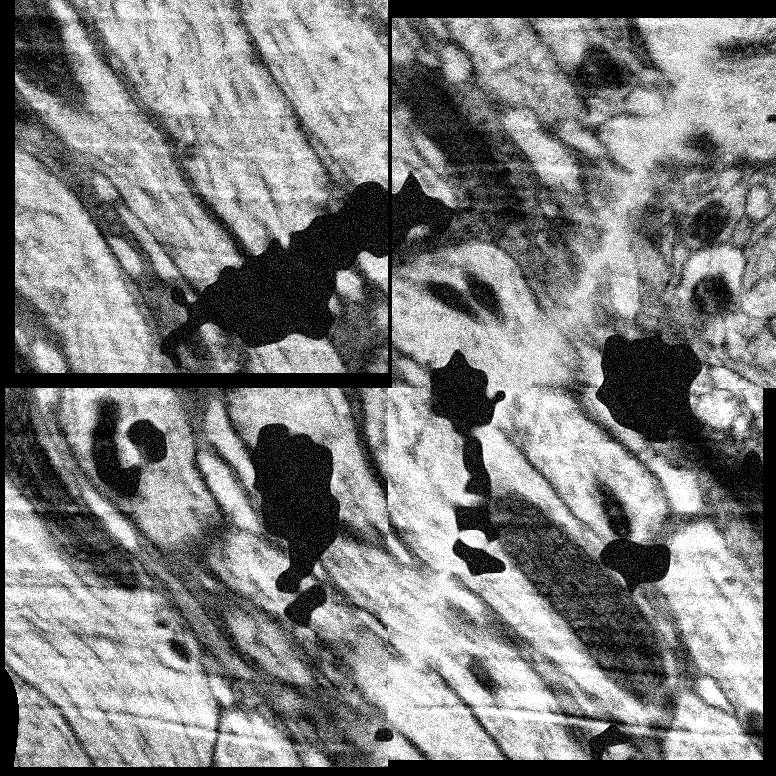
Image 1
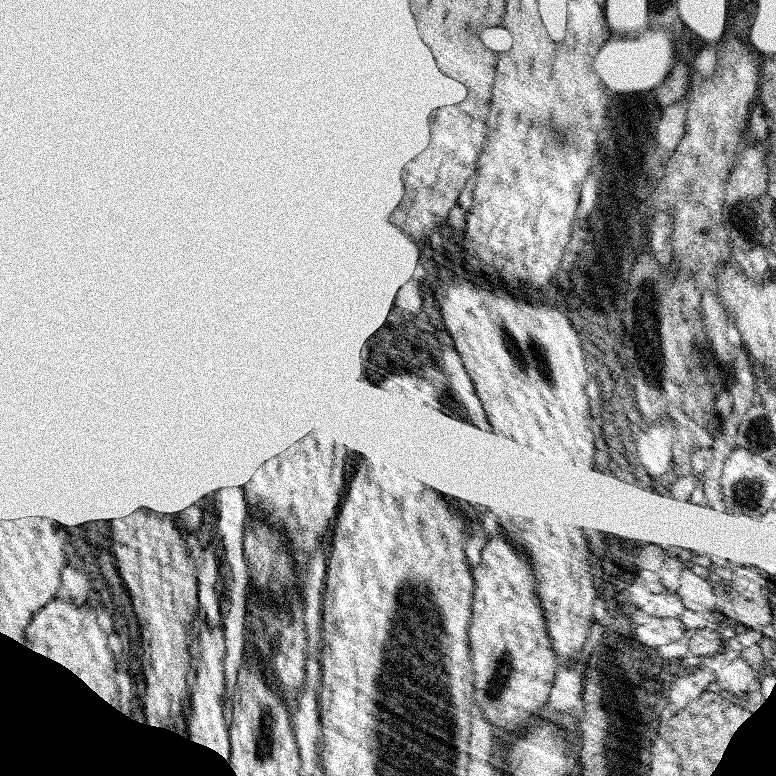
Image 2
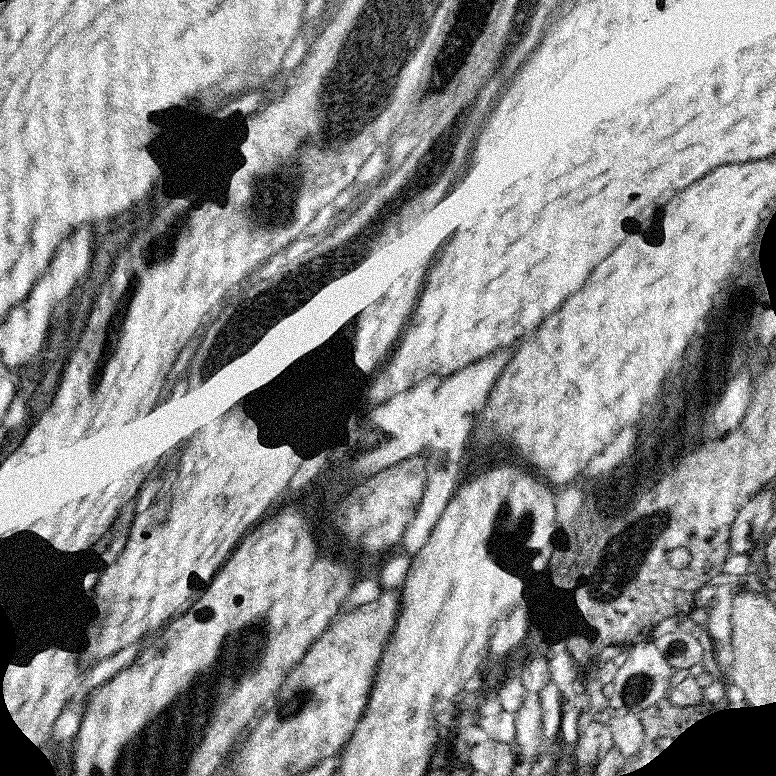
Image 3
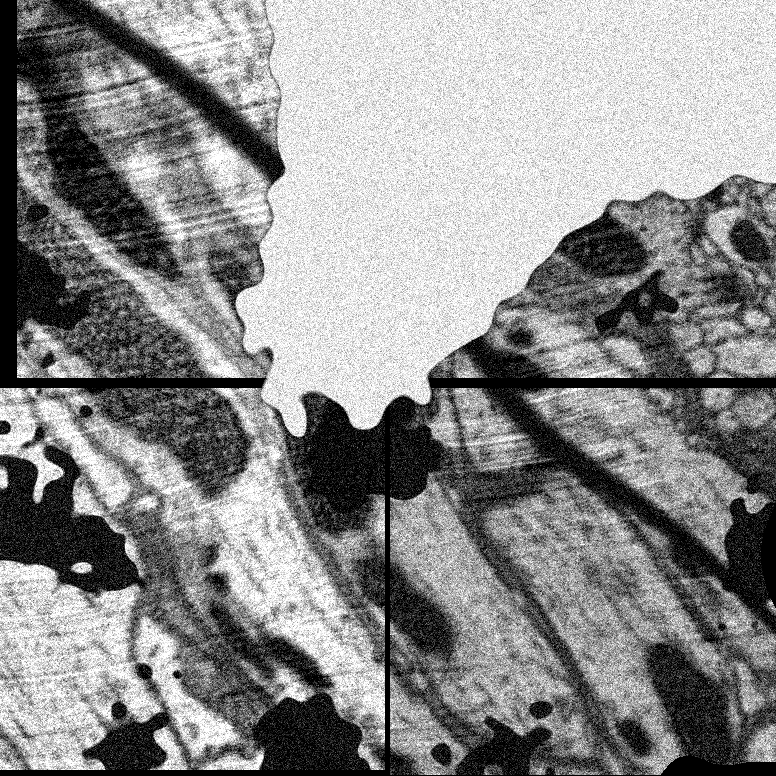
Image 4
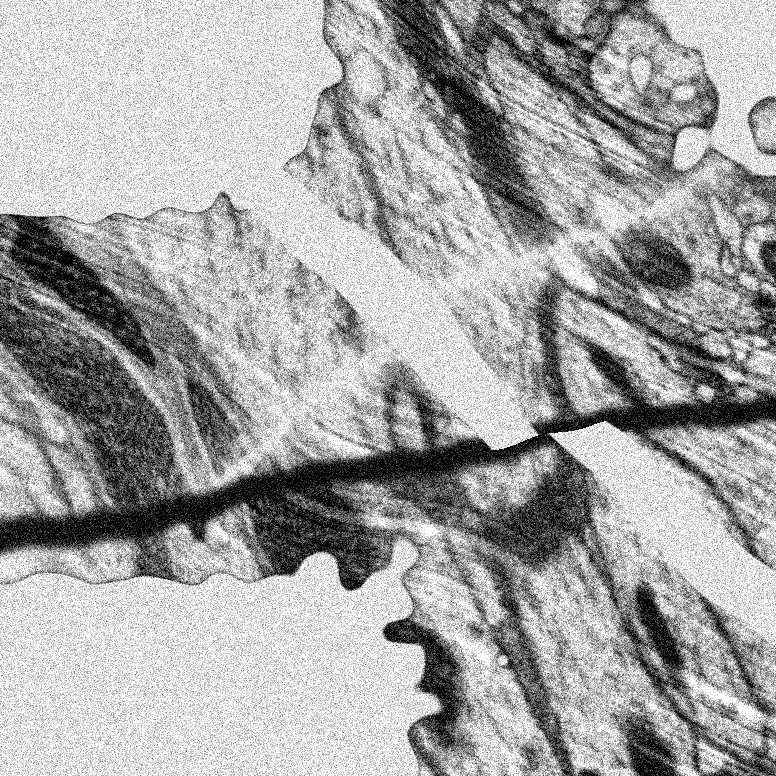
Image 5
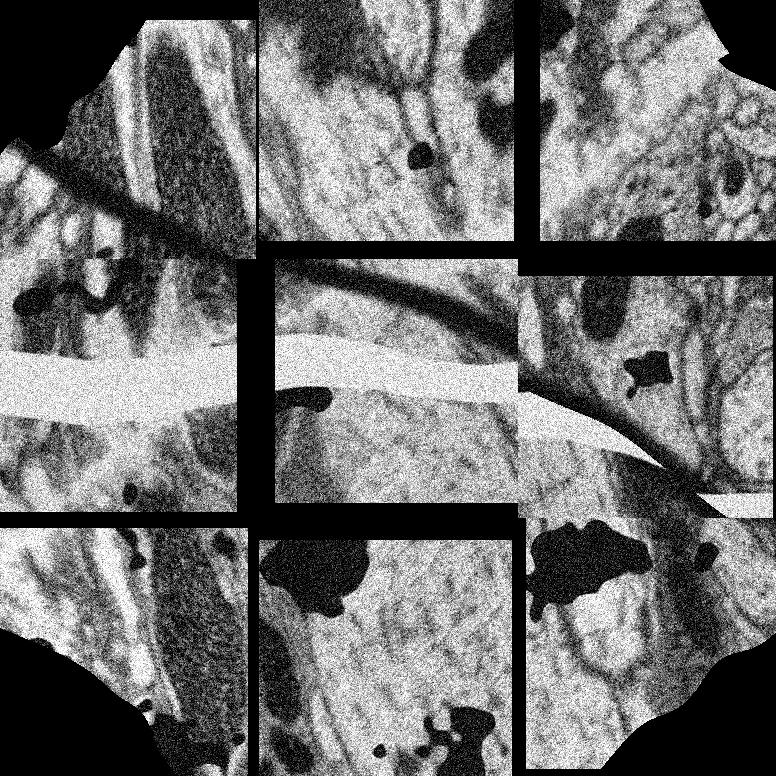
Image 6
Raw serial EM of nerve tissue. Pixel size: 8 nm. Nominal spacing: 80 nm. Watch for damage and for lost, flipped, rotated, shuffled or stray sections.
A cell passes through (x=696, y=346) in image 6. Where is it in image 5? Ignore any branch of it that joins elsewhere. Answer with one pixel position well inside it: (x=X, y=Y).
(x=621, y=153)

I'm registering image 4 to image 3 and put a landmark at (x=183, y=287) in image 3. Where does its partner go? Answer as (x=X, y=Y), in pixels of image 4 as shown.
(x=250, y=523)

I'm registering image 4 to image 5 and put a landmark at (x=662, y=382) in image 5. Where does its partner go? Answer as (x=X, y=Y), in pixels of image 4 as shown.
(x=605, y=394)

